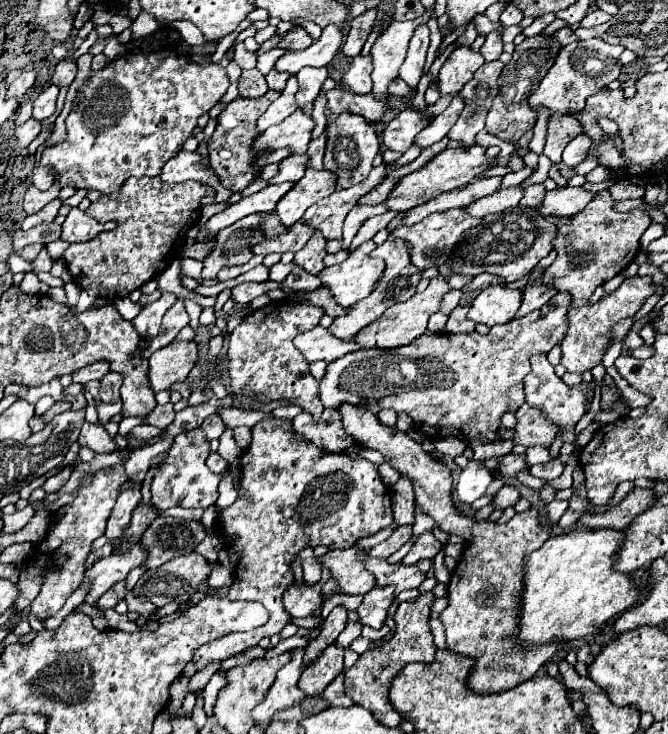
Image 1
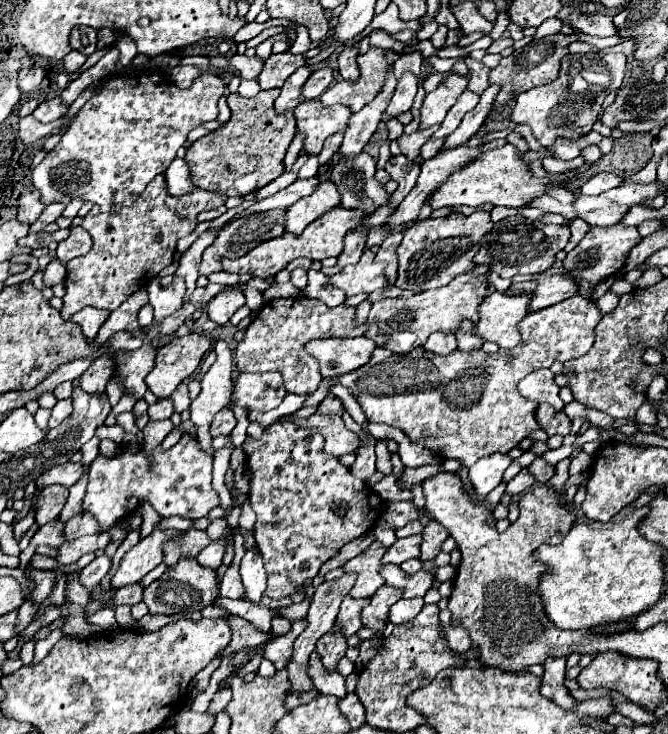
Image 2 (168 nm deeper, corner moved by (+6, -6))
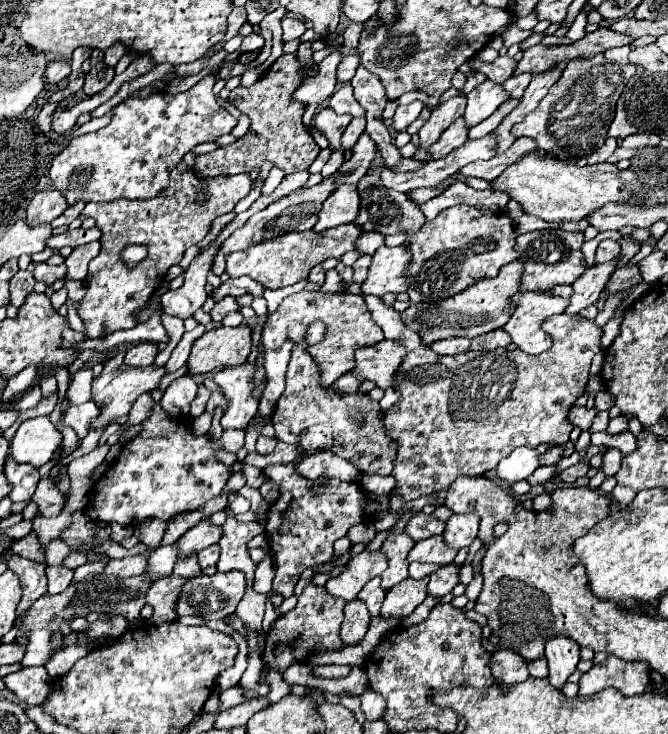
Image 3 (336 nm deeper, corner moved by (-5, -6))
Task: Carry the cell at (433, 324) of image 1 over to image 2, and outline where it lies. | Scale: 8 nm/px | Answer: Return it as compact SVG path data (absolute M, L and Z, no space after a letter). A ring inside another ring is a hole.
M433 332L423 344L423 348L435 354L449 354L457 348L457 340L455 340L455 334L451 332Z

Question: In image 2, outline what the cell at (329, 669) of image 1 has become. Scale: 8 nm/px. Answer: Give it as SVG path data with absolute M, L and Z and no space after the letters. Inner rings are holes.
M327 632L325 636L321 636L321 640L317 640L317 648L315 648L315 652L321 656L325 670L329 672L337 668L337 662L345 656L345 650L347 650L347 642L345 636L339 632Z

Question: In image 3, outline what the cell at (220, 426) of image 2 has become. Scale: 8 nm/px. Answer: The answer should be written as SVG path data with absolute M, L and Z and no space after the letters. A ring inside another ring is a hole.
M246 362L242 366L222 368L214 374L214 382L230 398L228 412L220 420L222 428L246 428L248 420L256 414L258 398L252 394L256 368L258 368L256 362L254 364Z

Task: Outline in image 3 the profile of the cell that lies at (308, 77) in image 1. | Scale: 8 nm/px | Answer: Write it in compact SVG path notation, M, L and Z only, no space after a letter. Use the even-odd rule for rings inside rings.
M344 56L344 60L340 62L340 68L338 68L338 82L350 82L358 64L360 64L358 56Z

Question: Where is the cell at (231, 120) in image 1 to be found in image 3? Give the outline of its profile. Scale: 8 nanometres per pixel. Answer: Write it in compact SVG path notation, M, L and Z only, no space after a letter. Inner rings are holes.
M282 54L268 70L266 74L252 86L242 88L238 86L230 94L230 102L242 110L252 120L250 132L240 138L238 142L218 148L212 154L202 154L196 158L194 172L202 178L208 176L232 176L232 174L250 174L252 170L260 168L266 160L274 162L278 168L282 168L286 174L308 170L308 166L316 160L320 148L316 146L314 138L306 132L302 124L304 104L292 100L294 90L304 82L302 64L296 60L296 54Z

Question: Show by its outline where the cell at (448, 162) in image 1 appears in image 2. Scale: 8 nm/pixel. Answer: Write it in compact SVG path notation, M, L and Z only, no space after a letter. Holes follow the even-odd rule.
M505 144L495 150L485 150L465 166L457 168L445 184L441 184L435 192L429 194L427 204L435 210L441 206L479 206L483 202L491 202L493 206L511 206L521 208L535 196L543 194L545 184L555 184L547 178L537 178L529 172L529 164L519 160L519 154L511 144Z

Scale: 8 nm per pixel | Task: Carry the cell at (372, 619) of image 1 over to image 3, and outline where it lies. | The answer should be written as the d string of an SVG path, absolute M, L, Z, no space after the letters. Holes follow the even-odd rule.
M424 576L420 580L406 578L406 580L398 582L394 588L388 590L388 596L384 600L380 614L394 616L394 618L410 616L416 610L416 606L420 606L424 602L424 598L428 596L428 592L426 592L428 580L430 580L430 576Z

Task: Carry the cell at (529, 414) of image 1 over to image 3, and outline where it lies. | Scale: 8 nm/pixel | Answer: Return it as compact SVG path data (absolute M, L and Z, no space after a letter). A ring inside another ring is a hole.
M574 406L574 408L572 408L572 412L570 412L570 420L572 420L572 424L574 424L574 426L578 426L578 428L582 428L582 430L588 430L588 428L592 426L592 420L594 420L594 416L596 416L596 414L598 414L598 410L596 410L596 408L588 410L588 408Z

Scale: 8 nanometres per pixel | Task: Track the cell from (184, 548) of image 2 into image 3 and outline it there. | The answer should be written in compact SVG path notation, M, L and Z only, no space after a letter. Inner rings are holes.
M214 544L214 546L208 546L204 550L198 552L198 562L200 562L200 568L206 568L206 566L214 566L218 562L218 556L220 556L220 546Z

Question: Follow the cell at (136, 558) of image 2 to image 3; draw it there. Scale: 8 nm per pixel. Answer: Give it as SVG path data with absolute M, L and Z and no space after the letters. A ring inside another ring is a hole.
M208 520L198 522L194 528L190 528L180 540L180 558L190 556L194 550L200 552L202 548L208 548L212 544L218 544L218 540L222 538L222 526L214 526Z

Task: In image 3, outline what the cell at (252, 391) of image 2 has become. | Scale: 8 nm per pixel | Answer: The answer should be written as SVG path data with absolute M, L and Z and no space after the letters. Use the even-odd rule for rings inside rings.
M312 322L304 334L304 342L296 344L286 372L286 390L278 400L278 406L272 414L272 424L276 426L276 438L286 444L298 444L300 434L314 422L328 422L334 428L334 446L332 452L352 462L362 474L380 474L388 476L394 468L394 458L398 452L398 442L394 442L382 422L380 404L370 400L366 392L340 394L328 390L320 384L320 366L308 354L308 346L314 346L324 340L326 324ZM392 444L392 446L390 446Z

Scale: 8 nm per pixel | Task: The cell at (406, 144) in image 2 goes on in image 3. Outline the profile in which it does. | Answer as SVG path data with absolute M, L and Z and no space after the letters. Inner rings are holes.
M456 118L450 128L440 136L440 140L436 144L432 144L432 148L428 150L432 154L432 158L444 158L448 156L452 150L460 148L464 142L468 140L468 126L464 118Z

